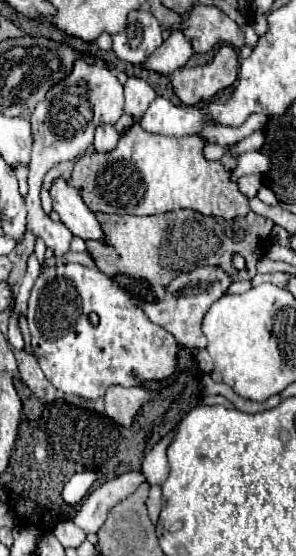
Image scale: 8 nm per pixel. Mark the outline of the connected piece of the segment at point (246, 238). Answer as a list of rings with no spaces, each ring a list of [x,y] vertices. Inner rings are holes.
[[[174,210],[158,216],[116,216],[96,212],[96,218],[106,234],[106,242],[86,242],[90,256],[98,270],[106,276],[128,274],[132,278],[146,278],[156,286],[156,296],[164,298],[166,286],[182,272],[190,272],[198,266],[218,266],[230,278],[252,280],[256,274],[256,262],[270,244],[272,220],[250,212],[248,216],[224,220],[216,216],[204,216],[196,210]],[[234,254],[246,258],[246,270],[236,272],[230,258]]]

